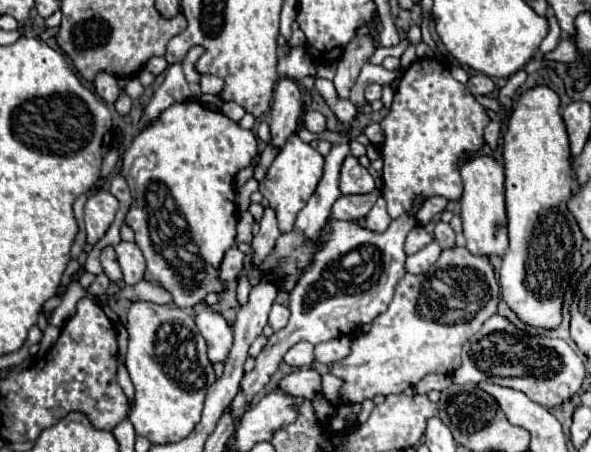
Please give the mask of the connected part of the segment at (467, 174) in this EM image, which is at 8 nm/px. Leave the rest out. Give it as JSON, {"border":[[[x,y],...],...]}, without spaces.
{"border":[[[477,156],[463,164],[461,178],[463,178],[461,218],[463,218],[463,236],[467,238],[467,250],[471,254],[481,256],[503,256],[509,246],[503,166],[491,156]]]}

